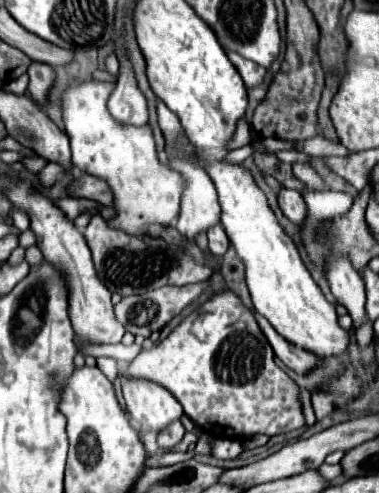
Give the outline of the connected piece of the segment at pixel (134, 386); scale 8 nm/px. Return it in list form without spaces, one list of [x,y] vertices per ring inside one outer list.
[[[122,376],[122,394],[132,424],[140,426],[142,432],[160,432],[184,414],[180,402],[166,388],[150,380]]]

